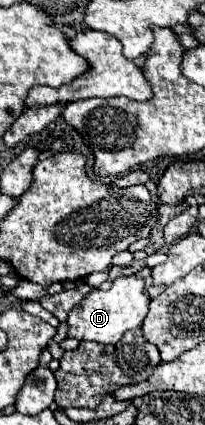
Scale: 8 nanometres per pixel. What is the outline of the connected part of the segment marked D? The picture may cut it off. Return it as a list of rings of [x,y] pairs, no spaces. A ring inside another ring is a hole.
[[[123,276],[117,278],[109,290],[93,290],[87,298],[83,298],[81,304],[77,304],[69,318],[69,338],[77,338],[77,340],[93,340],[93,342],[101,342],[101,344],[117,344],[121,340],[121,336],[127,330],[133,328],[141,328],[145,316],[147,316],[147,308],[151,304],[151,298],[145,290],[145,282],[137,276]]]

